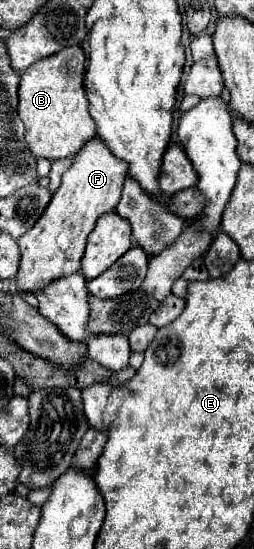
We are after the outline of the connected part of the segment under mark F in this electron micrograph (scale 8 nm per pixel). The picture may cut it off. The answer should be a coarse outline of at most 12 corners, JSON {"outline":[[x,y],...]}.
{"outline":[[82,146],[38,222],[16,240],[16,290],[80,270],[120,202],[128,164]]}

